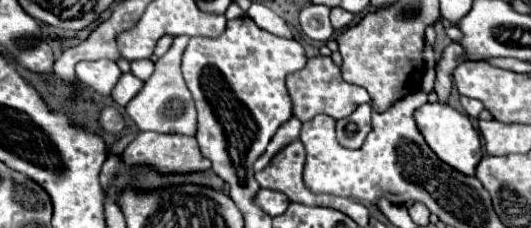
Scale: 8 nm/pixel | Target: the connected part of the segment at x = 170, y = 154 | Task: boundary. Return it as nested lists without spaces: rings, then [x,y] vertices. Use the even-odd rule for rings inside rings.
[[[138,133],[136,139],[124,149],[122,161],[132,167],[132,165],[148,165],[156,169],[162,175],[172,175],[172,173],[198,173],[198,171],[208,171],[210,163],[206,157],[202,157],[196,137],[188,135],[162,135],[162,133]]]

